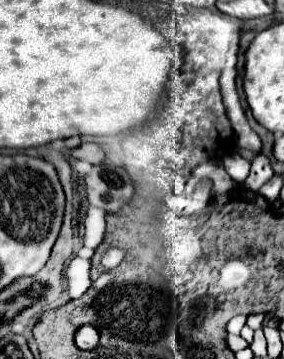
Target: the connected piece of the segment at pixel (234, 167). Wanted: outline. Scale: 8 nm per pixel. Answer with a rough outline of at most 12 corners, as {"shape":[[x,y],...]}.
{"shape":[[237,153],[225,155],[223,165],[235,183],[249,175],[249,161]]}

